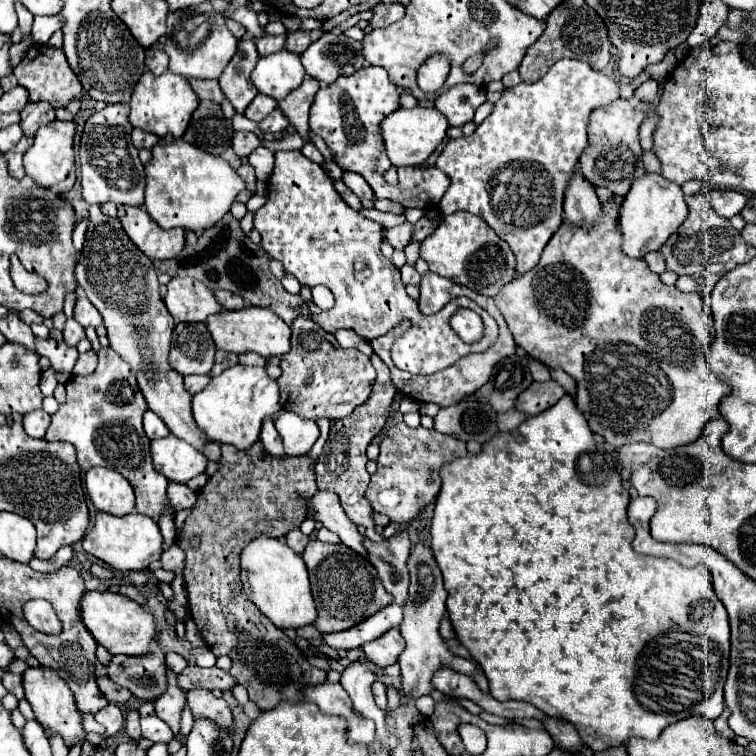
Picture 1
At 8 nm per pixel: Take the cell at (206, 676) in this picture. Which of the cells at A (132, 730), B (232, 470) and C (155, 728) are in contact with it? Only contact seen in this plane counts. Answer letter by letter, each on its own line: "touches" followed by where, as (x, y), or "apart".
A: apart
B: touches (233, 676)
C: apart

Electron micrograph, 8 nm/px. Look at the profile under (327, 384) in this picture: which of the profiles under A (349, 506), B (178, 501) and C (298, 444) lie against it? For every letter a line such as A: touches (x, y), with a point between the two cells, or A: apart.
A: touches (369, 393)
B: apart
C: touches (298, 414)

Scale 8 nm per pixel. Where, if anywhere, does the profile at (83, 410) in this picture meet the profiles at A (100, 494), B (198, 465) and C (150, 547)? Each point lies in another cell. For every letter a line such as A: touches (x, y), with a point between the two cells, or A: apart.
A: touches (120, 475)
B: touches (153, 465)
C: touches (146, 515)

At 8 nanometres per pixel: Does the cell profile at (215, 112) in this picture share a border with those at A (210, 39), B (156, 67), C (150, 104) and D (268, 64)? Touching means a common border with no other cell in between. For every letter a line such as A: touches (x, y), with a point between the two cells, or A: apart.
A: apart
B: apart
C: touches (190, 118)
D: apart

